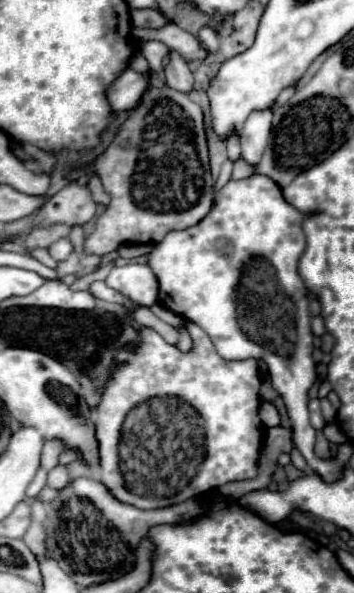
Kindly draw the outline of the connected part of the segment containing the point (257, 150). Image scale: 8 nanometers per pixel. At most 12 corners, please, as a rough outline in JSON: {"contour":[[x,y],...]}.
{"contour":[[272,110],[252,112],[240,132],[242,158],[258,164],[268,144]]}

